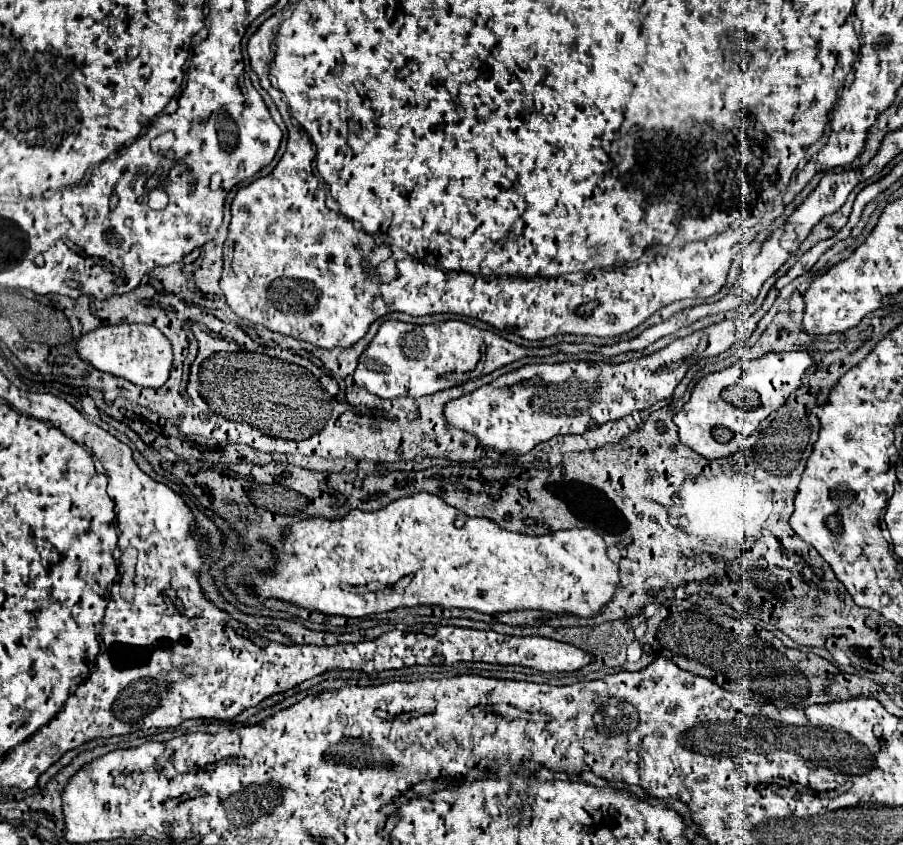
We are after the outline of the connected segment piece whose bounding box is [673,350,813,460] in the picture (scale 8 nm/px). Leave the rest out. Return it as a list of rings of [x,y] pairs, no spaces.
[[[807,350],[783,352],[783,354],[771,352],[771,354],[765,354],[763,358],[757,358],[757,360],[743,360],[741,358],[733,366],[729,366],[721,372],[703,376],[695,384],[691,400],[673,416],[673,422],[679,428],[679,440],[709,460],[725,458],[725,456],[737,452],[741,448],[743,440],[747,436],[751,436],[753,430],[759,426],[759,422],[765,420],[779,406],[783,406],[785,400],[789,398],[789,394],[801,386],[801,378],[807,372],[807,368],[811,368],[811,366],[813,366],[813,358]]]

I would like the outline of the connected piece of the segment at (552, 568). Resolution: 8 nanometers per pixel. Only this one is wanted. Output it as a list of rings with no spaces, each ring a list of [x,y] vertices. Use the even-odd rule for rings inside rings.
[[[419,492],[419,494],[413,494],[413,496],[399,498],[399,500],[387,504],[385,508],[381,508],[377,512],[351,510],[345,518],[333,520],[333,522],[323,520],[323,518],[311,518],[311,520],[297,522],[295,526],[285,530],[283,556],[277,562],[275,574],[261,576],[257,572],[251,572],[251,574],[245,576],[245,582],[249,586],[253,586],[253,590],[257,592],[257,596],[261,600],[279,598],[279,600],[293,602],[293,604],[309,608],[309,610],[349,616],[349,618],[361,618],[361,616],[369,616],[369,614],[387,612],[387,610],[393,610],[393,608],[399,608],[399,606],[417,606],[417,604],[439,604],[443,608],[469,608],[469,610],[477,610],[477,612],[483,612],[483,614],[511,612],[511,610],[547,610],[547,612],[553,612],[553,614],[569,612],[569,614],[577,614],[577,616],[593,616],[593,614],[601,612],[601,608],[613,598],[615,586],[619,582],[617,572],[619,572],[619,566],[613,560],[609,560],[607,546],[605,546],[603,538],[591,528],[561,530],[561,532],[553,532],[553,534],[547,534],[547,536],[517,534],[517,532],[509,532],[509,530],[499,528],[495,522],[491,522],[487,518],[471,518],[471,516],[459,512],[457,508],[449,506],[443,498],[439,498],[435,494]]]

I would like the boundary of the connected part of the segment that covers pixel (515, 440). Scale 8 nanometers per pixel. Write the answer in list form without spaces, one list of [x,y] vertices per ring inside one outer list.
[[[769,292],[763,306],[745,322],[735,320],[723,320],[719,324],[707,326],[703,330],[697,330],[685,338],[677,338],[663,350],[649,354],[641,360],[631,360],[623,364],[605,364],[605,362],[561,362],[561,364],[527,364],[515,372],[503,374],[497,380],[493,380],[487,386],[481,386],[479,390],[473,390],[471,394],[465,394],[457,400],[447,402],[445,416],[447,426],[455,426],[459,430],[465,430],[467,434],[473,434],[481,448],[491,448],[499,452],[511,452],[511,454],[527,454],[537,444],[551,440],[559,434],[583,434],[587,428],[595,424],[603,424],[607,420],[619,420],[623,416],[633,414],[635,410],[645,410],[659,400],[671,398],[675,386],[683,380],[685,372],[701,358],[719,356],[733,344],[749,338],[757,326],[757,322],[767,314],[767,310],[773,306],[775,294]]]

